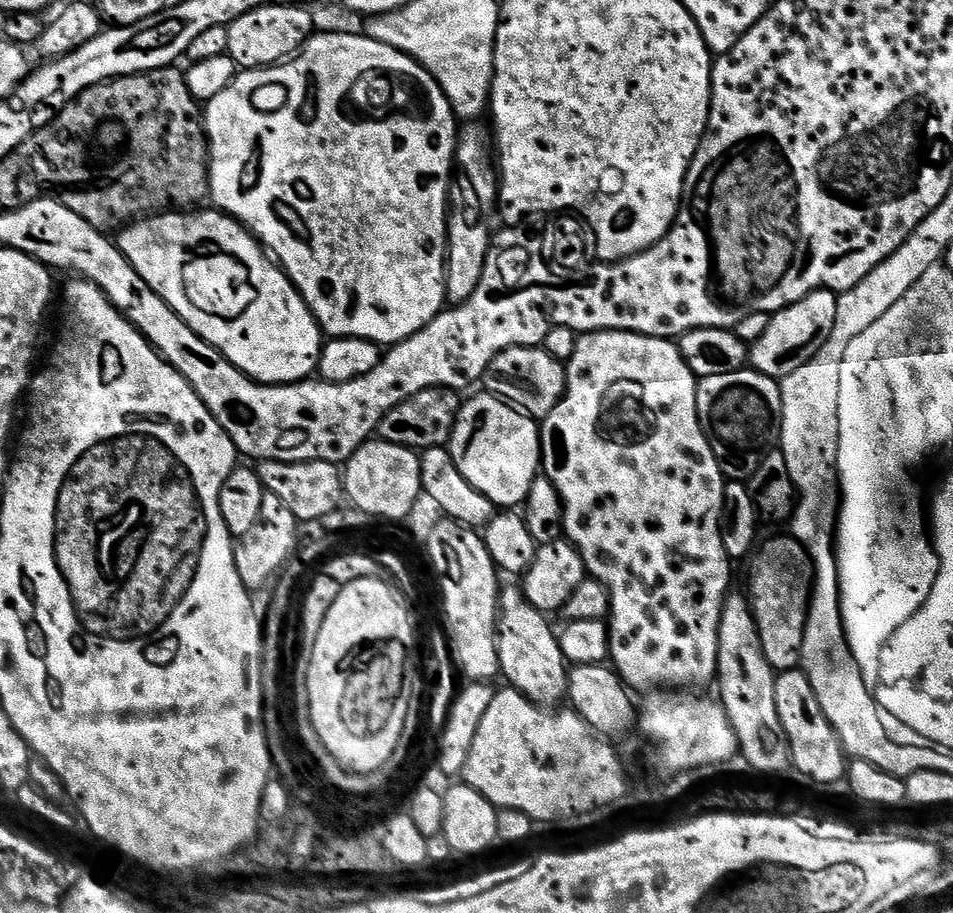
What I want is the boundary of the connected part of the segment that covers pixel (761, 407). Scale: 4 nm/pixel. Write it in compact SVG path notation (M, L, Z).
M748 366L734 374L699 377L696 397L700 425L712 443L716 459L724 463L724 474L729 481L749 480L756 465L777 447L784 413L780 383Z

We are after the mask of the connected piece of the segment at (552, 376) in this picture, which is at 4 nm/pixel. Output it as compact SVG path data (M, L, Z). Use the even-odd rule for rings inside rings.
M542 346L502 350L486 370L483 387L491 395L507 400L509 404L527 412L533 420L543 422L564 397L568 374L565 365L555 360Z

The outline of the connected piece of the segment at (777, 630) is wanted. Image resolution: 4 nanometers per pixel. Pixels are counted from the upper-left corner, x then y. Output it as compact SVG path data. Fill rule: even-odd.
M791 534L776 536L762 544L759 545L761 560L752 572L752 581L746 587L746 592L752 602L758 638L762 638L762 650L770 666L777 673L788 672L792 668L800 668L809 601L813 595L814 569L804 545Z

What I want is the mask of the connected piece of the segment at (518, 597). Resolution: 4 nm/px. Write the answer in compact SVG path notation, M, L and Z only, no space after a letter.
M505 587L500 593L500 610L498 613L498 647L500 649L500 670L511 687L517 688L527 700L532 700L541 706L556 706L568 695L569 665L566 663L557 633L552 632L548 625L549 617L534 607L525 598L519 587Z

